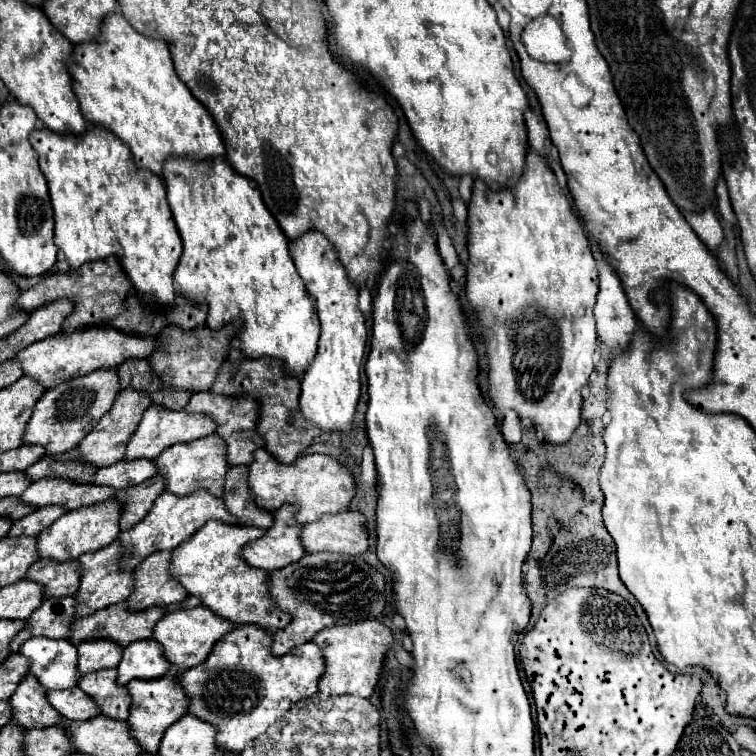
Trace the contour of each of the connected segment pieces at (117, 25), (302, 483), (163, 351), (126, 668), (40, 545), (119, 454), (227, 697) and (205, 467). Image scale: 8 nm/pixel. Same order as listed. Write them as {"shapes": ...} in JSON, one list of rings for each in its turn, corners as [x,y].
{"shapes":[[[[120,11],[104,19],[104,39],[100,39],[100,43],[84,43],[84,47],[74,47],[68,67],[84,119],[96,127],[108,129],[120,141],[124,141],[134,155],[136,167],[150,169],[154,175],[162,175],[168,157],[190,157],[194,161],[206,161],[226,155],[222,135],[212,115],[178,79],[166,41],[140,35],[124,19],[124,15],[120,15]]],[[[256,449],[254,461],[248,467],[248,487],[254,503],[260,509],[274,511],[284,503],[296,505],[298,507],[296,521],[302,525],[316,521],[318,515],[344,511],[350,499],[354,497],[354,479],[350,471],[344,465],[340,465],[336,459],[328,455],[318,455],[318,453],[300,455],[294,463],[284,465],[284,463],[276,463],[276,459],[268,455],[268,451]]],[[[236,323],[224,327],[222,331],[202,329],[198,333],[182,331],[176,325],[168,325],[156,337],[156,347],[154,353],[148,357],[148,365],[162,383],[174,389],[184,389],[190,393],[208,391],[208,387],[212,387],[212,379],[216,377],[216,367],[220,367],[220,355],[224,355],[224,347],[228,347],[234,333]]],[[[142,639],[128,645],[118,665],[118,685],[126,685],[132,679],[160,679],[170,671],[170,663],[160,655],[156,641]]],[[[104,501],[92,507],[82,507],[82,509],[64,513],[58,521],[54,521],[36,537],[36,553],[38,553],[38,559],[68,563],[72,559],[78,559],[84,553],[92,553],[110,545],[116,539],[118,531],[120,527],[116,527],[116,507]]],[[[120,391],[120,395],[116,397],[116,401],[112,403],[110,411],[100,419],[100,423],[96,423],[96,427],[80,441],[78,449],[80,449],[80,461],[90,463],[94,467],[108,467],[118,463],[120,459],[124,459],[124,447],[130,439],[130,433],[136,429],[136,423],[142,419],[142,413],[150,407],[148,403],[148,395],[140,395],[138,391]]],[[[234,627],[224,639],[216,641],[204,663],[184,671],[178,679],[190,701],[186,713],[216,727],[216,747],[220,751],[242,751],[248,741],[276,723],[294,703],[318,691],[318,679],[324,673],[320,649],[304,643],[282,657],[274,657],[270,643],[272,635],[262,627]]],[[[208,435],[192,443],[178,443],[176,447],[168,447],[168,451],[162,451],[154,459],[154,465],[158,475],[164,477],[166,491],[178,497],[192,495],[194,491],[200,489],[206,489],[214,497],[220,497],[220,487],[228,471],[228,463],[224,463],[224,451],[220,451],[220,443],[216,443],[216,435]]]]}

